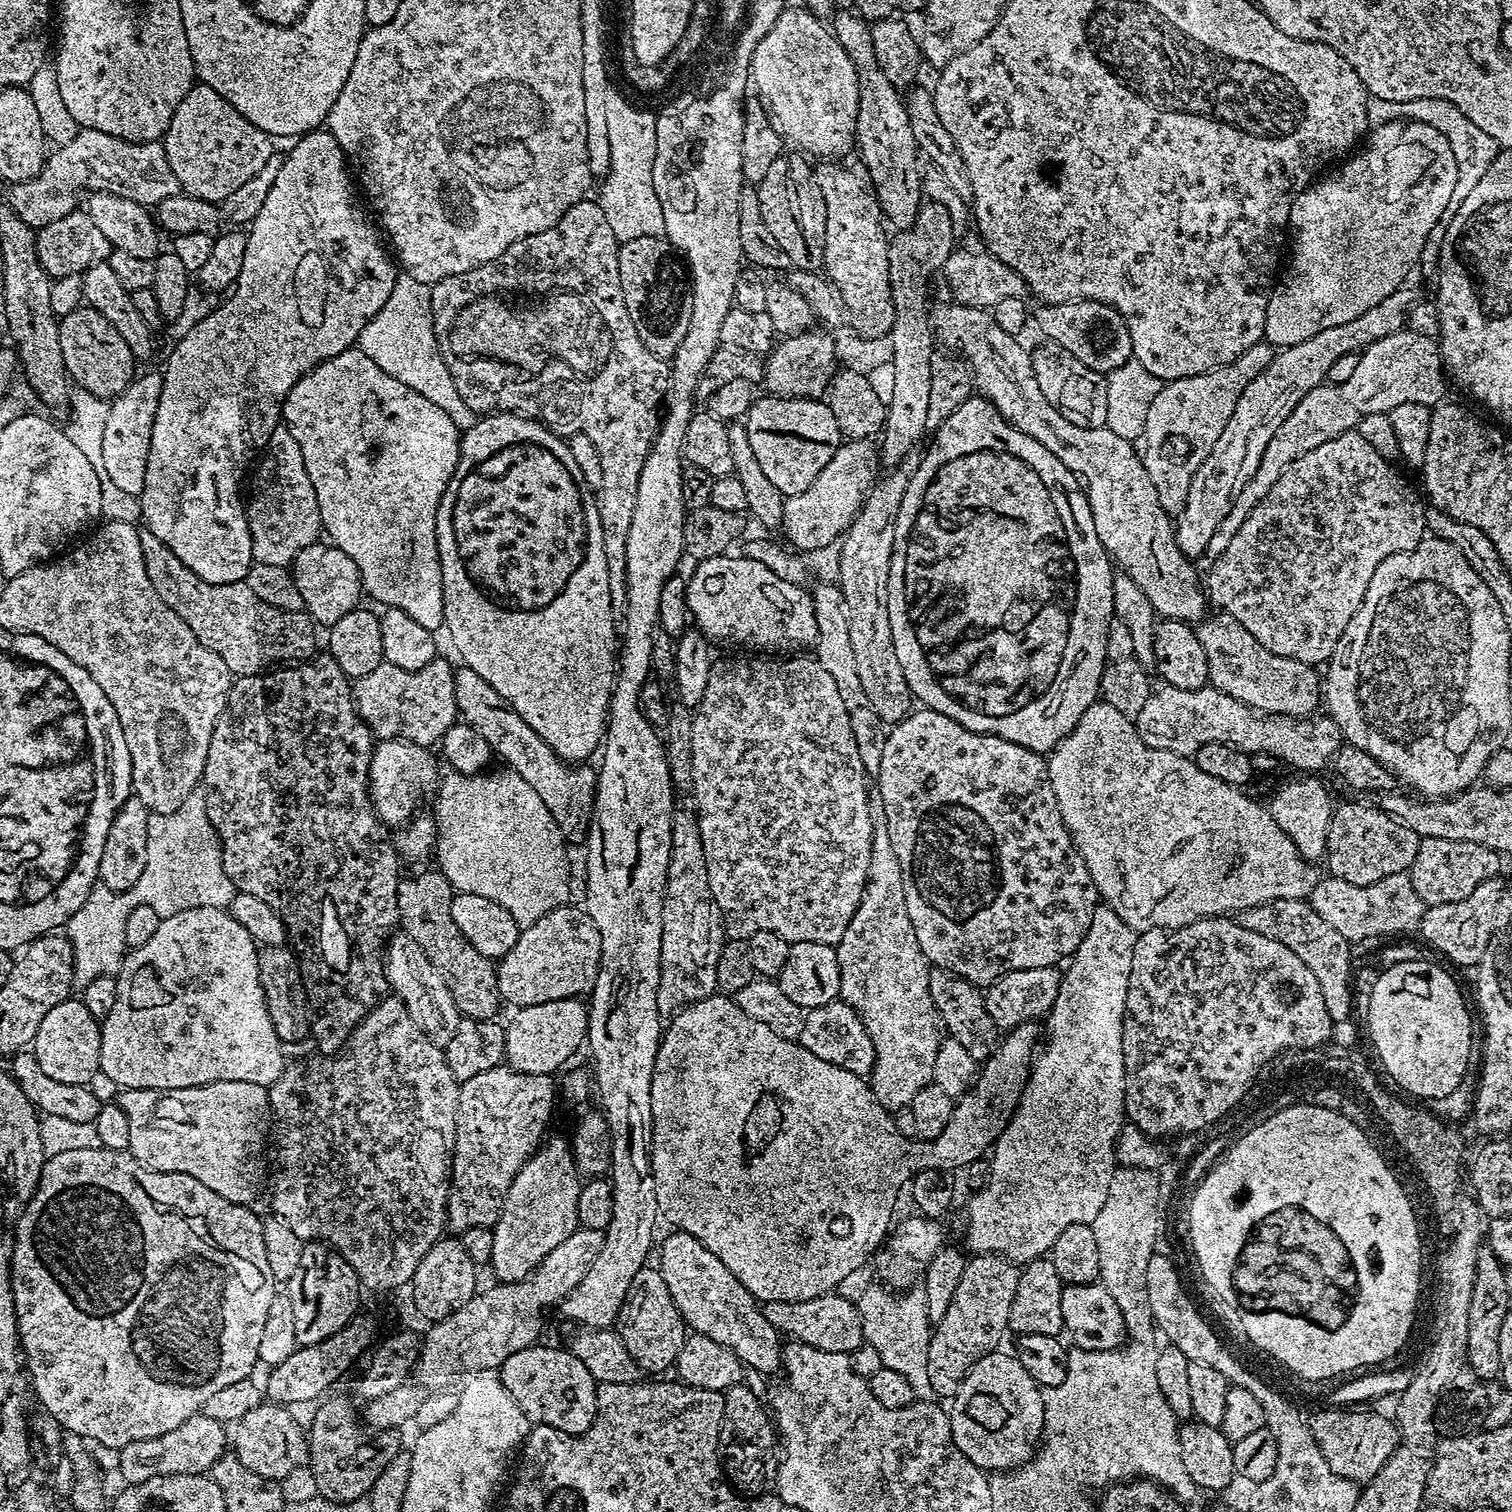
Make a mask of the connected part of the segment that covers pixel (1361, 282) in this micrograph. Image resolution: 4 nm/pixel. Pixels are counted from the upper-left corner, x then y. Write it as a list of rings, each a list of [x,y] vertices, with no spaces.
[[[1391,120],[1385,124],[1375,125],[1371,131],[1367,133],[1369,136],[1368,141],[1364,144],[1364,149],[1353,160],[1345,159],[1339,165],[1341,168],[1337,172],[1329,171],[1319,182],[1309,184],[1304,191],[1298,193],[1296,201],[1292,203],[1292,209],[1288,215],[1290,248],[1292,244],[1292,257],[1289,260],[1287,257],[1286,260],[1288,273],[1284,276],[1284,288],[1273,287],[1272,295],[1268,297],[1266,306],[1264,340],[1277,349],[1289,348],[1298,342],[1306,342],[1306,338],[1314,338],[1314,334],[1318,334],[1330,326],[1342,326],[1342,322],[1350,322],[1352,319],[1358,318],[1358,314],[1366,314],[1366,310],[1370,310],[1370,306],[1378,306],[1378,302],[1382,302],[1382,298],[1394,294],[1397,288],[1407,281],[1404,279],[1407,278],[1408,271],[1411,268],[1413,271],[1419,265],[1422,246],[1426,246],[1426,238],[1430,238],[1430,230],[1434,230],[1434,226],[1438,226],[1438,222],[1443,220],[1446,205],[1452,200],[1454,178],[1458,178],[1458,166],[1454,162],[1454,150],[1450,150],[1450,142],[1446,142],[1446,138],[1442,138],[1442,134],[1438,134],[1438,130],[1434,130],[1434,126],[1426,126],[1417,120]]]

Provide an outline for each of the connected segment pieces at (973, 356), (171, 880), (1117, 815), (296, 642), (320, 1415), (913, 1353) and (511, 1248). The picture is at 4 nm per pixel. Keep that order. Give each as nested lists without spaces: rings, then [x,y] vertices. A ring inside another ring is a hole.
[[[947,302],[941,308],[933,307],[930,312],[932,331],[939,343],[953,353],[962,354],[972,369],[972,379],[979,395],[983,396],[998,409],[1022,434],[1034,438],[1050,454],[1054,454],[1072,472],[1072,475],[1084,484],[1083,499],[1093,511],[1094,530],[1098,530],[1098,538],[1102,542],[1105,552],[1117,565],[1122,567],[1123,575],[1128,576],[1150,598],[1157,613],[1169,620],[1183,620],[1185,622],[1199,622],[1205,619],[1204,604],[1206,592],[1202,587],[1202,580],[1196,577],[1196,568],[1191,559],[1184,555],[1184,551],[1176,541],[1176,530],[1173,517],[1168,515],[1158,502],[1158,490],[1154,490],[1154,482],[1150,482],[1150,474],[1146,474],[1146,466],[1141,453],[1134,449],[1133,441],[1120,438],[1108,427],[1083,428],[1074,426],[1067,418],[1062,418],[1050,402],[1046,402],[1046,394],[1038,387],[1038,378],[1034,378],[1032,358],[1029,349],[1020,345],[1017,337],[1006,334],[1002,326],[998,326],[991,311],[983,308],[966,308],[962,304]]]
[[[194,791],[182,802],[174,814],[155,814],[148,817],[148,833],[146,834],[146,870],[142,870],[142,878],[134,882],[134,886],[129,892],[111,892],[108,888],[97,886],[88,895],[88,900],[78,909],[66,925],[66,935],[72,944],[72,970],[74,980],[77,985],[88,984],[99,976],[113,975],[114,969],[124,963],[126,955],[125,949],[120,949],[124,944],[124,920],[120,916],[128,916],[132,908],[139,904],[145,904],[156,918],[173,916],[182,910],[194,910],[198,906],[214,906],[215,908],[228,908],[237,894],[236,887],[230,882],[230,878],[224,872],[224,857],[222,855],[222,845],[217,829],[212,829],[212,820],[208,817],[208,808],[204,805],[204,800],[200,797],[199,791]],[[105,916],[108,924],[96,932],[96,920]],[[105,940],[108,944],[113,944],[116,948],[100,948],[100,943]]]
[[[1103,702],[1091,704],[1086,710],[1086,714],[1082,714],[1082,718],[1078,718],[1076,729],[1064,740],[1060,741],[1055,748],[1052,749],[1050,755],[1047,757],[1048,773],[1050,774],[1050,782],[1054,786],[1054,794],[1058,798],[1058,810],[1062,810],[1062,818],[1066,822],[1069,834],[1072,835],[1072,840],[1076,844],[1076,849],[1082,854],[1082,858],[1086,862],[1086,866],[1090,870],[1090,878],[1094,878],[1094,886],[1098,893],[1099,899],[1103,901],[1107,907],[1114,910],[1114,914],[1118,914],[1118,918],[1122,918],[1122,922],[1126,922],[1126,926],[1136,929],[1137,933],[1145,932],[1151,928],[1184,928],[1188,924],[1193,924],[1195,920],[1201,918],[1220,918],[1225,914],[1239,914],[1245,908],[1256,908],[1259,904],[1269,904],[1272,900],[1302,900],[1311,897],[1312,891],[1316,886],[1318,873],[1315,872],[1313,865],[1302,858],[1302,854],[1298,854],[1298,850],[1294,850],[1294,842],[1290,842],[1290,838],[1286,838],[1286,834],[1282,834],[1282,826],[1278,826],[1278,822],[1274,822],[1271,811],[1267,807],[1264,808],[1256,800],[1251,800],[1247,796],[1247,791],[1230,786],[1226,782],[1222,782],[1218,778],[1210,778],[1210,774],[1202,774],[1202,770],[1198,770],[1195,759],[1179,756],[1176,753],[1171,753],[1169,750],[1151,749],[1139,734],[1136,732],[1135,723],[1129,717],[1118,714],[1118,710],[1114,710],[1114,706]]]
[[[147,526],[139,529],[142,544],[142,558],[146,562],[146,574],[150,578],[150,586],[154,586],[154,594],[194,630],[194,638],[206,646],[206,650],[214,650],[222,662],[232,671],[233,677],[258,676],[261,672],[285,662],[303,662],[313,655],[312,647],[316,644],[316,636],[312,633],[314,624],[304,612],[287,612],[270,606],[270,602],[262,602],[254,590],[244,580],[229,584],[211,584],[202,579],[194,570],[190,570],[180,559],[168,549]]]
[[[344,1400],[321,1403],[320,1409],[310,1416],[312,1432],[308,1436],[308,1459],[306,1468],[312,1471],[315,1495],[335,1504],[349,1504],[363,1500],[368,1491],[378,1482],[378,1474],[402,1451],[402,1444],[395,1431],[370,1434],[367,1427],[352,1424],[352,1408]],[[360,1427],[360,1428],[359,1428]],[[372,1435],[372,1436],[368,1436]]]
[[[879,1287],[866,1289],[858,1299],[866,1344],[883,1367],[898,1370],[898,1374],[910,1382],[917,1401],[931,1401],[934,1393],[928,1377],[928,1340],[932,1336],[933,1325],[928,1323],[923,1291],[893,1294],[887,1287]]]
[[[545,1143],[533,1156],[528,1158],[528,1161],[522,1166],[522,1170],[518,1170],[514,1182],[511,1183],[510,1190],[507,1191],[506,1198],[503,1200],[499,1218],[493,1225],[490,1234],[492,1235],[490,1248],[492,1268],[501,1283],[512,1283],[530,1275],[538,1266],[538,1262],[542,1262],[542,1258],[546,1258],[546,1254],[550,1254],[550,1250],[554,1250],[554,1246],[566,1242],[566,1238],[570,1238],[570,1234],[576,1232],[578,1227],[576,1207],[581,1187],[582,1177],[576,1170],[576,1161],[572,1149],[567,1143]]]

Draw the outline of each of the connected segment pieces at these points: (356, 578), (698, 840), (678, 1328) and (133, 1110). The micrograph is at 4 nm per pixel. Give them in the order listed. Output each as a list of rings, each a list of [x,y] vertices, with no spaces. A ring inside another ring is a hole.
[[[317,542],[306,546],[306,550],[299,552],[292,561],[290,571],[294,582],[298,582],[304,612],[317,625],[331,626],[342,618],[342,614],[350,614],[361,603],[362,585],[358,566],[354,566],[352,559],[331,543]]]
[[[677,807],[672,813],[672,849],[662,906],[662,950],[657,994],[657,1009],[664,1018],[717,991],[718,954],[722,954],[726,943],[724,921],[720,919],[720,911],[710,890],[700,821],[697,813],[689,808]]]
[[[645,1266],[635,1274],[616,1314],[614,1331],[620,1337],[622,1346],[626,1346],[630,1358],[634,1358],[640,1367],[641,1373],[664,1374],[667,1368],[669,1371],[675,1365],[678,1350],[682,1350],[686,1325],[678,1306],[674,1306],[674,1298],[670,1298],[670,1290],[666,1290],[659,1267]]]
[[[219,1080],[213,1084],[203,1084],[197,1088],[130,1088],[119,1093],[120,1109],[126,1114],[130,1126],[129,1149],[140,1163],[152,1168],[155,1172],[177,1172],[190,1174],[190,1178],[198,1178],[202,1186],[210,1186],[214,1194],[222,1194],[235,1204],[253,1203],[252,1199],[260,1192],[260,1179],[266,1176],[266,1133],[269,1131],[270,1109],[268,1106],[268,1088],[254,1082],[234,1082],[233,1080]]]

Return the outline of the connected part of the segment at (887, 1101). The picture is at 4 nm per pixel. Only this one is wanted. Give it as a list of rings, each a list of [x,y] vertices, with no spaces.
[[[883,822],[877,823],[872,830],[872,857],[868,876],[874,876],[868,880],[876,882],[868,882],[870,894],[862,894],[854,918],[846,922],[844,933],[839,933],[835,945],[838,966],[842,970],[840,999],[856,1011],[862,1026],[866,1026],[866,1034],[870,1034],[870,1042],[874,1042],[876,1061],[870,1083],[876,1101],[889,1110],[907,1109],[914,1094],[933,1083],[934,1062],[938,1062],[938,1050],[942,1043],[942,1025],[940,1015],[936,1013],[934,998],[930,996],[930,965],[922,954],[922,946],[918,946],[914,922],[910,922],[910,914],[906,910],[906,890],[902,882],[902,870],[898,866],[898,854],[894,854],[890,830]]]

